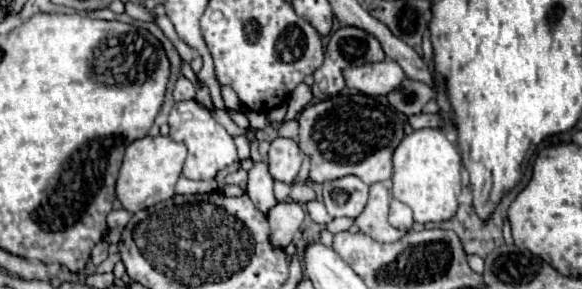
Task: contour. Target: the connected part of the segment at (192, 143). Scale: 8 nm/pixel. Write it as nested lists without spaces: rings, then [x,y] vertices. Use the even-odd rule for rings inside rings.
[[[181,101],[175,103],[171,113],[169,113],[169,137],[173,141],[185,143],[187,147],[187,161],[185,161],[185,177],[189,179],[213,179],[223,167],[235,163],[237,157],[237,149],[233,143],[233,137],[225,131],[225,127],[221,127],[209,109],[205,109],[201,103],[197,101]]]

